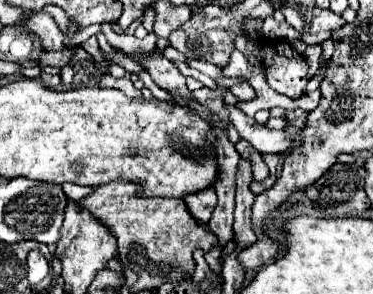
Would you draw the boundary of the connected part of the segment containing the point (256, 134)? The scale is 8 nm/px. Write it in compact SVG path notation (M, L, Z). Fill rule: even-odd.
M224 105L228 109L230 121L236 127L236 131L240 133L242 139L246 139L256 151L260 153L280 153L280 151L288 151L294 143L294 137L288 135L286 131L270 131L264 125L256 123L252 117L244 115L242 109L238 109L236 105Z

